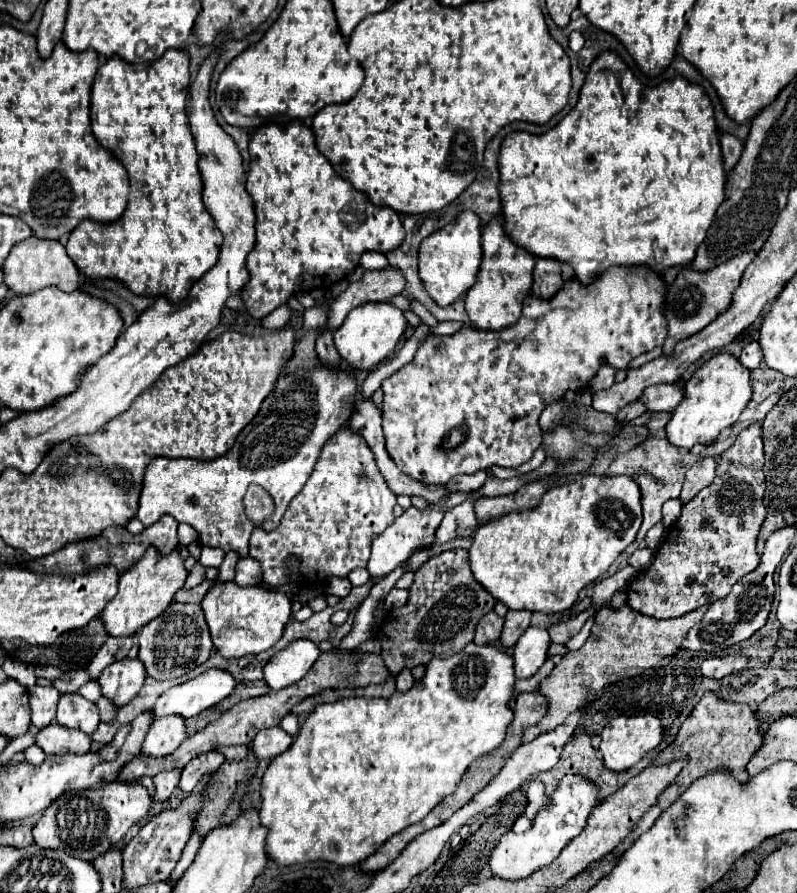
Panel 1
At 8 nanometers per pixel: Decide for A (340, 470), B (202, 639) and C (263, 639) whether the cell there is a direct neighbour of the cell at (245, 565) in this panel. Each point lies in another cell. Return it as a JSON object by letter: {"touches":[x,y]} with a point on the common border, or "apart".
{"A":{"touches":[259,565]},"B":"apart","C":{"touches":[244,586]}}

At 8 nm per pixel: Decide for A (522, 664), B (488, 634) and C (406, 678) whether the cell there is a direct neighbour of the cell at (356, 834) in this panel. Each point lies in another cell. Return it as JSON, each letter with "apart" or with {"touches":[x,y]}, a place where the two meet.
{"A":{"touches":[513,667]},"B":{"touches":[481,644]},"C":{"touches":[407,690]}}

